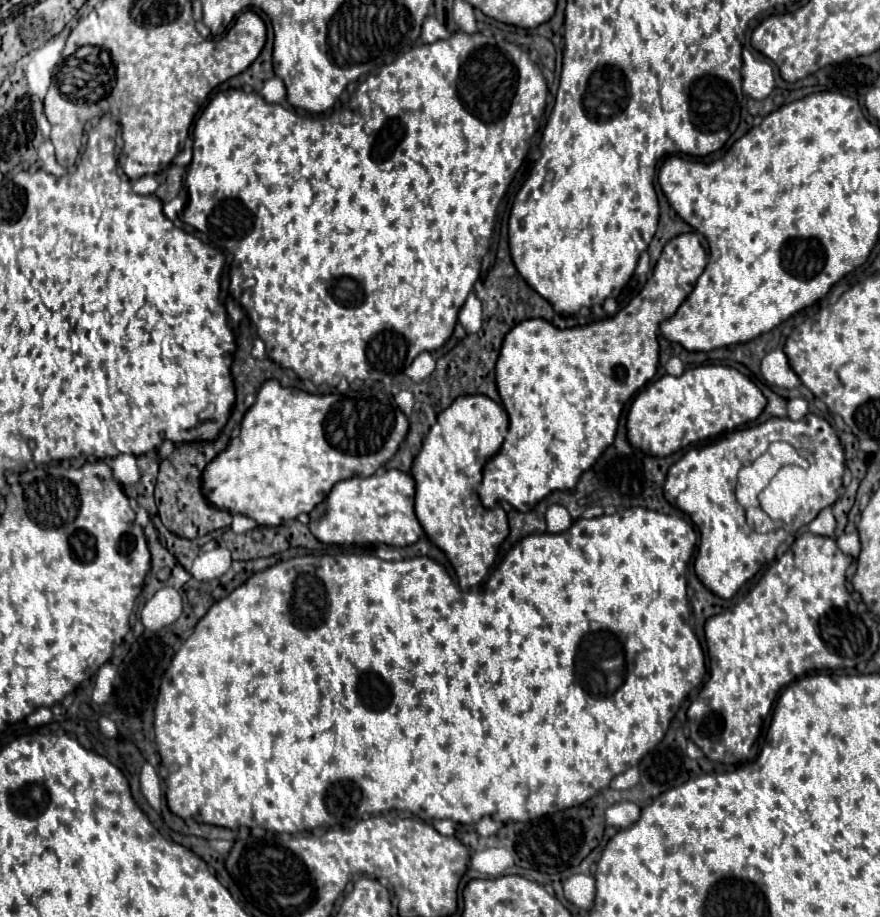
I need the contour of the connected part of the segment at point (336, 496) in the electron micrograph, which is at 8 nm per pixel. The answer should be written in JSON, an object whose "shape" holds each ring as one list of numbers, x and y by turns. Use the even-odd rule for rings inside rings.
{"shape":[[385,470,369,478,337,482,321,504,309,512,313,536,325,544,389,544,395,548,419,540,423,528,413,510,415,482,401,470]]}

